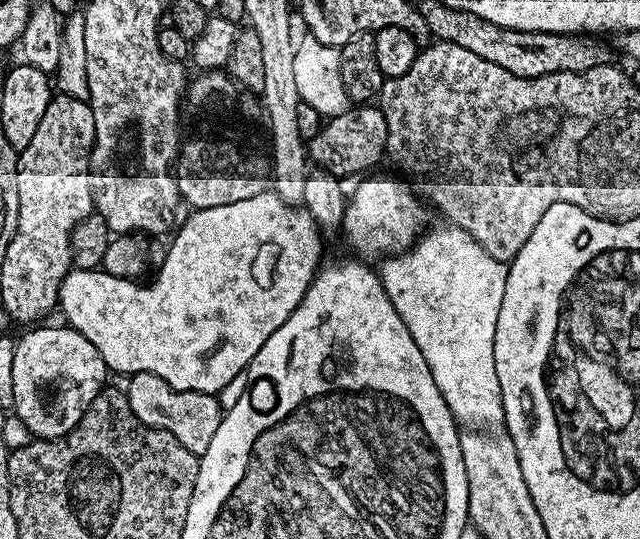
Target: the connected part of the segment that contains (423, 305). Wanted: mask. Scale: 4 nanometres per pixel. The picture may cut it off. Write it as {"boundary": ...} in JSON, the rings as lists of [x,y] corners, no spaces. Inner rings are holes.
{"boundary":[[[431,227],[413,248],[383,259],[380,267],[382,285],[392,306],[396,306],[396,314],[404,318],[408,334],[412,334],[416,346],[420,346],[420,354],[424,354],[424,362],[428,362],[432,378],[444,402],[448,402],[454,419],[470,430],[494,430],[504,421],[500,378],[496,378],[494,339],[500,302],[504,302],[507,265],[492,258],[492,254],[488,254],[488,250],[484,250],[484,246],[463,228],[445,227]]]}

